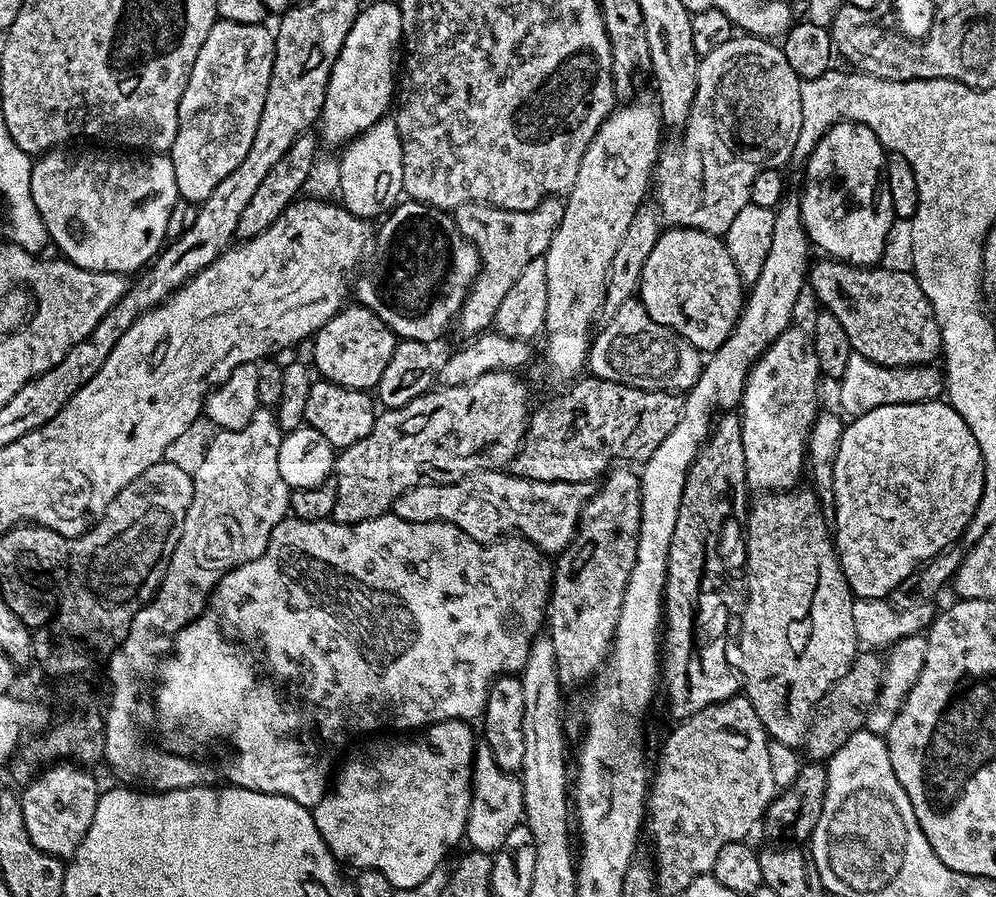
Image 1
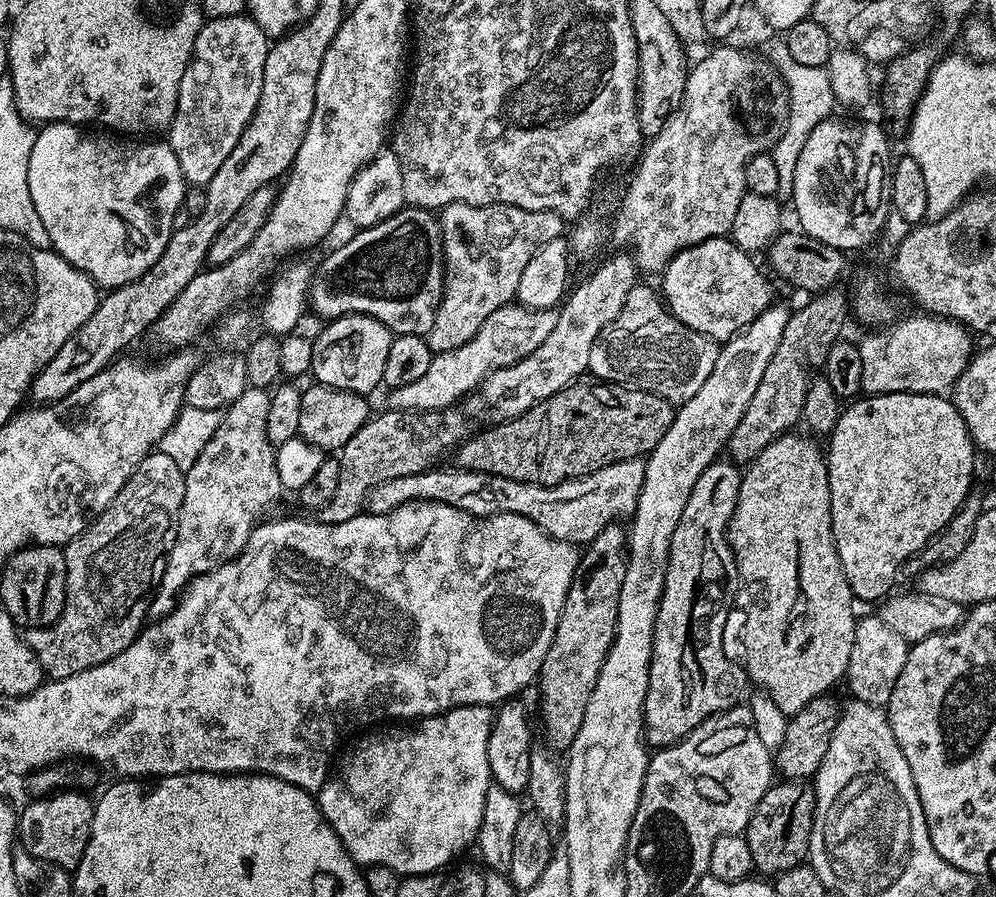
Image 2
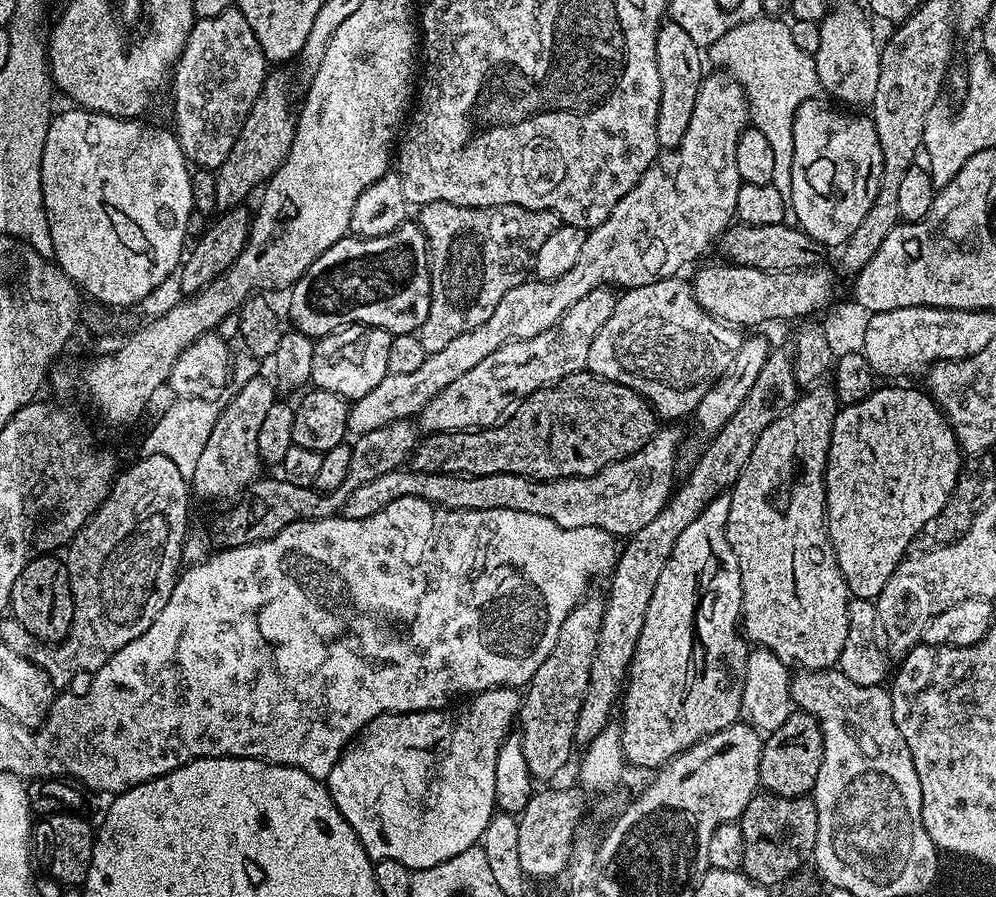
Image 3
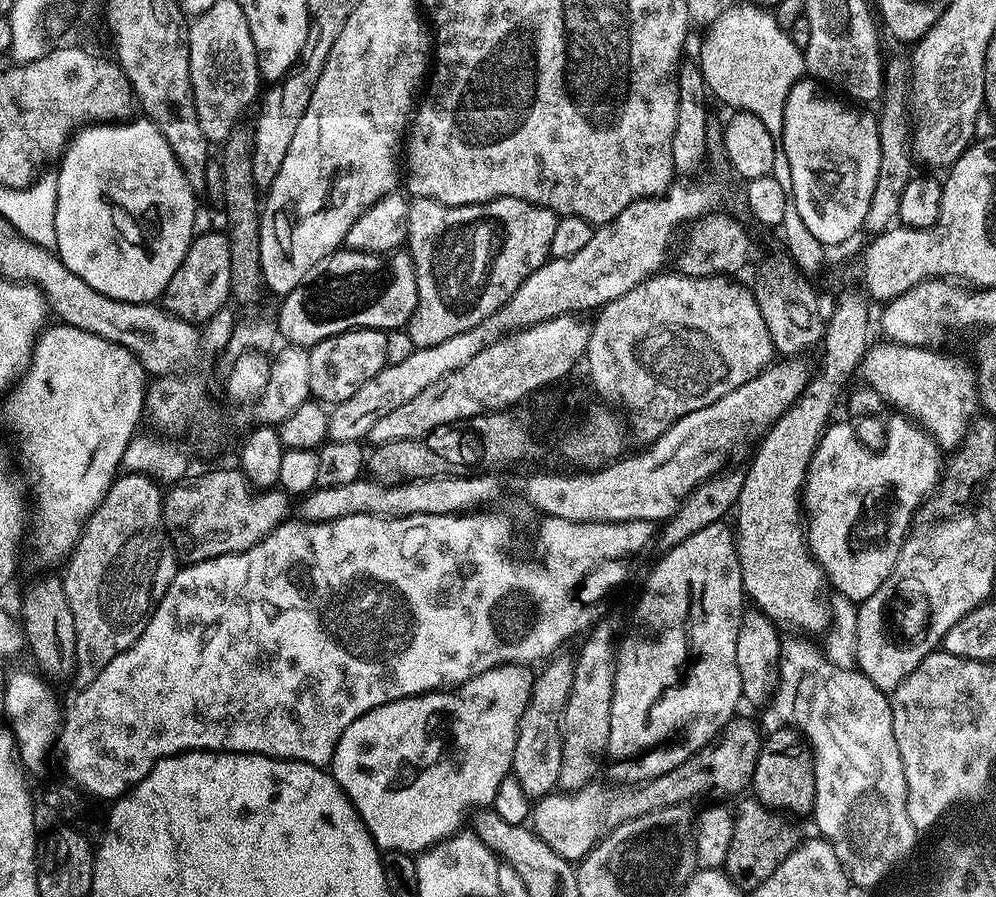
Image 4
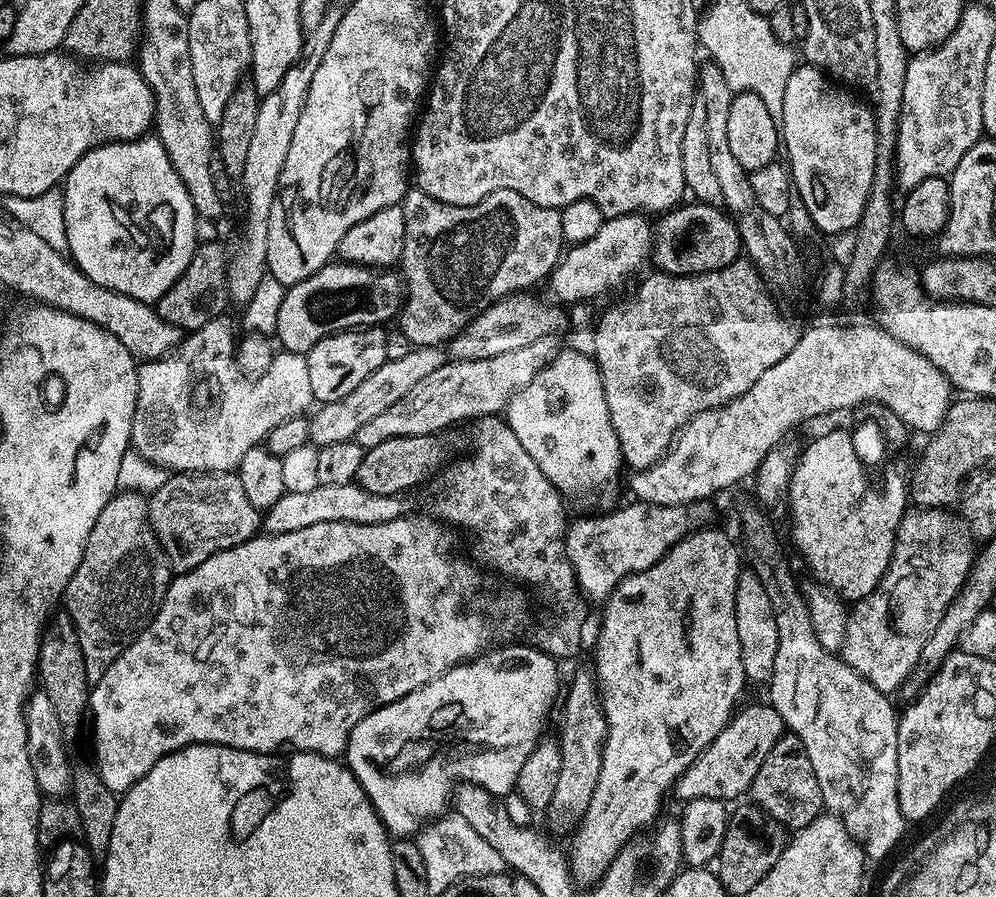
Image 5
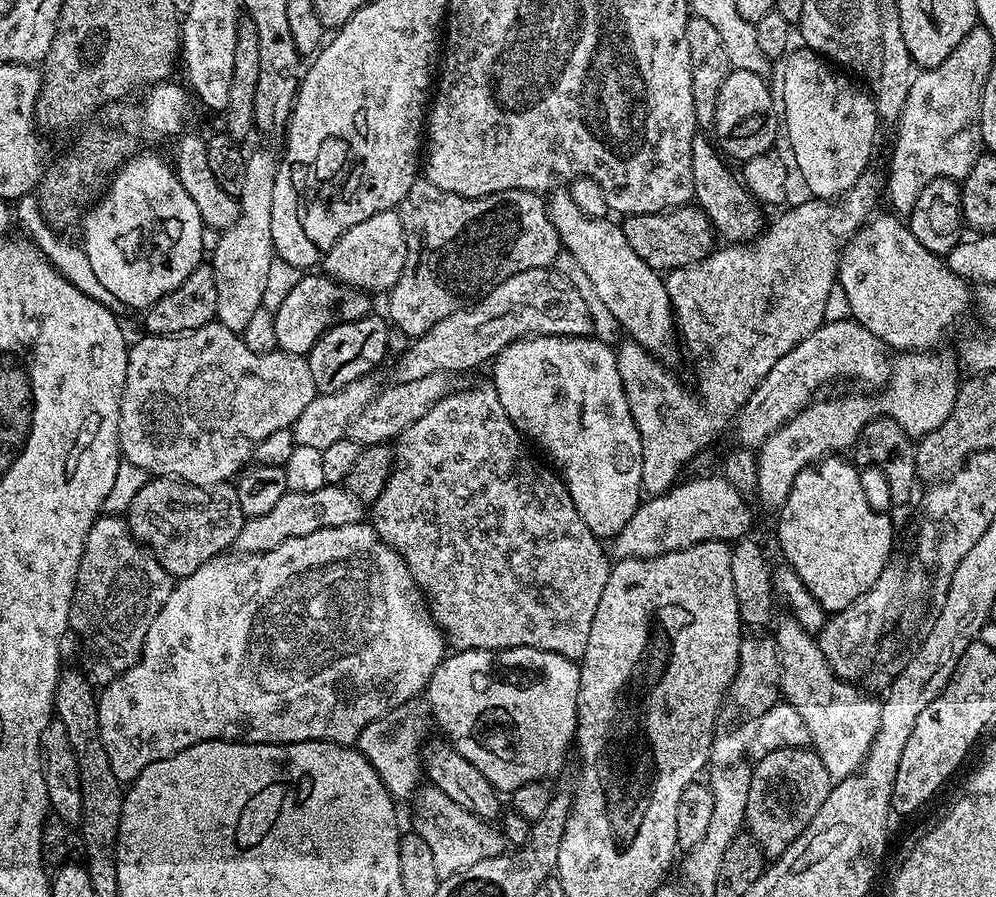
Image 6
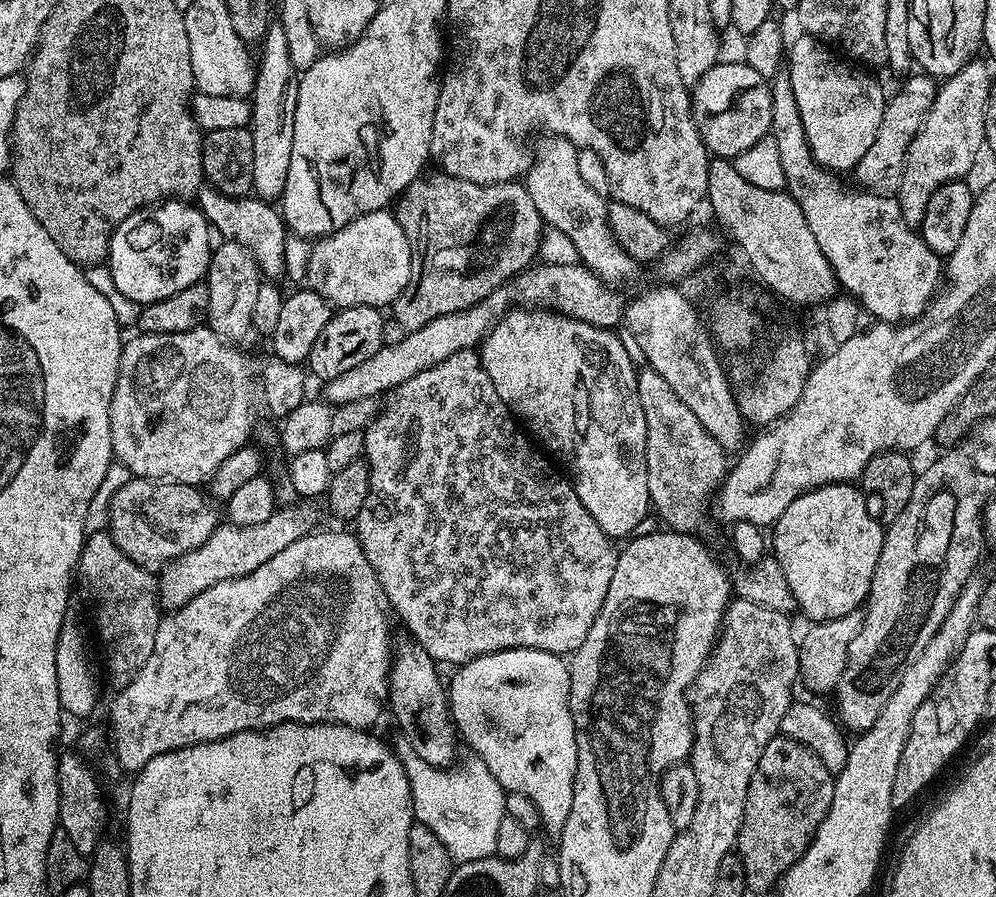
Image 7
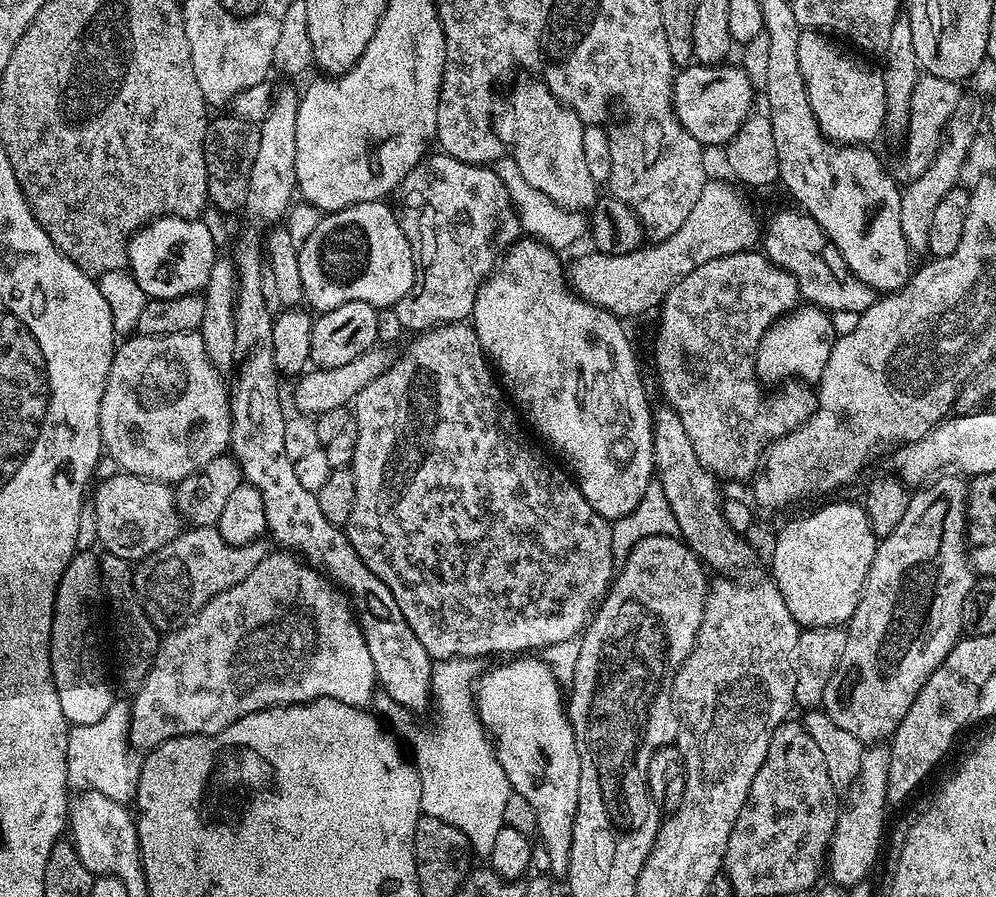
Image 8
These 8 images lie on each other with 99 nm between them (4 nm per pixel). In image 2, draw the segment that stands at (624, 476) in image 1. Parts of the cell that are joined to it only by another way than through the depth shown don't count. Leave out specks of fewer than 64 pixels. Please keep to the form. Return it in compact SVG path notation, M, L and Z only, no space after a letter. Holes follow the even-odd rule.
M619 523L607 524L581 551L580 561L574 570L574 578L570 582L570 590L566 594L566 602L562 606L562 614L556 623L554 638L550 650L546 650L546 658L540 667L538 685L540 684L540 724L544 727L543 743L553 753L567 753L574 742L578 730L582 730L582 718L586 718L586 702L590 702L590 694L594 694L594 682L598 682L598 674L602 670L602 662L612 645L618 622L618 598L622 590L622 578L626 578L626 532Z

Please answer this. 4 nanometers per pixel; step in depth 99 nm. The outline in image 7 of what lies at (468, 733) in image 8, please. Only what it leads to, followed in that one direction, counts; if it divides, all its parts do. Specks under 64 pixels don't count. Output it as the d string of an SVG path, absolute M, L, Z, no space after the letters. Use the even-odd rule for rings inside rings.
M409 751L407 755L408 760L406 756L403 765L410 782L413 817L440 839L453 861L465 864L471 860L495 856L498 826L506 814L506 793L494 774L490 774L486 762L478 758L461 759L455 766L435 768L414 751Z

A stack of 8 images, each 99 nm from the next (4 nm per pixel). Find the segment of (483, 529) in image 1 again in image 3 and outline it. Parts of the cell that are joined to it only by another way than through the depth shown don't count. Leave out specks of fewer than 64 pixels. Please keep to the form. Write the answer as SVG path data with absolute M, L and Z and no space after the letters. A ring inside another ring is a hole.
M664 426L657 431L655 436L650 438L650 442L646 442L646 446L642 446L642 450L638 450L633 456L627 456L625 460L614 462L610 466L606 466L601 472L596 472L592 476L571 476L568 480L527 480L525 476L515 476L514 474L490 474L489 476L466 476L463 474L449 474L447 472L439 472L438 474L426 474L425 472L413 472L411 470L397 470L390 474L382 474L382 478L374 478L374 482L366 482L362 486L358 486L358 490L354 490L354 494L350 494L346 498L342 509L342 516L345 520L365 520L374 514L378 514L378 510L382 510L386 506L390 506L390 502L394 502L398 498L406 498L407 496L417 496L423 500L429 500L431 504L439 504L441 508L457 508L458 510L518 510L526 514L542 514L542 518L550 518L550 522L558 522L558 526L563 528L581 528L582 526L594 526L606 530L617 538L627 538L633 532L642 530L642 526L646 526L646 522L654 522L654 518L658 518L658 514L666 507L668 501L672 499L674 491L674 483L672 479L676 476L676 451L680 448L680 436L675 432L675 427Z

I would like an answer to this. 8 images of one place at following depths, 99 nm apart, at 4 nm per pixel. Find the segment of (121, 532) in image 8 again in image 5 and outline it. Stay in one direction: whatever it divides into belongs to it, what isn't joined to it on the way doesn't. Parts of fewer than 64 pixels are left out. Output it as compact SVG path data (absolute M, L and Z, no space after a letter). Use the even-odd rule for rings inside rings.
M236 472L173 475L160 490L147 497L147 502L148 520L164 547L164 553L168 555L169 565L177 573L194 570L202 562L206 562L206 558L227 548L246 543L257 535L262 524L261 513L254 506L250 506L250 498L246 498L246 490L242 490L242 482Z

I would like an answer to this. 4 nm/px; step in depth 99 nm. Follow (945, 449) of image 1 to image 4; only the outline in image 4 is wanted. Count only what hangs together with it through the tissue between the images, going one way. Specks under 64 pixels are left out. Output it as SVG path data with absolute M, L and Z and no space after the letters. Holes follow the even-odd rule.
M894 414L888 420L888 437L884 440L884 449L881 452L871 452L862 441L856 437L856 432L848 424L829 423L824 430L824 437L818 442L818 446L812 455L812 461L808 467L808 477L804 479L804 491L802 493L802 504L806 509L806 539L808 547L816 563L823 570L827 583L836 587L835 591L839 595L850 598L853 602L863 602L866 598L870 598L870 594L874 594L874 590L878 590L878 586L882 586L882 582L886 582L886 578L890 574L890 570L894 570L894 562L898 562L898 554L900 548L904 545L906 537L909 535L910 529L913 527L912 515L921 511L922 505L933 492L936 491L936 485L940 482L940 473L942 471L942 449L939 444L924 430L919 423L913 422L907 415Z

